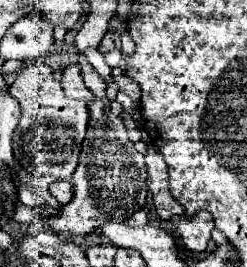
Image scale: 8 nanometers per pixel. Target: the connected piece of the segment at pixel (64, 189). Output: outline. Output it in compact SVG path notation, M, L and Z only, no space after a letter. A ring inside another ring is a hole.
M62 180L62 182L54 182L54 184L50 186L50 194L52 194L60 204L68 204L68 202L72 200L72 196L74 196L74 188L72 188L72 184L70 184L68 180Z

